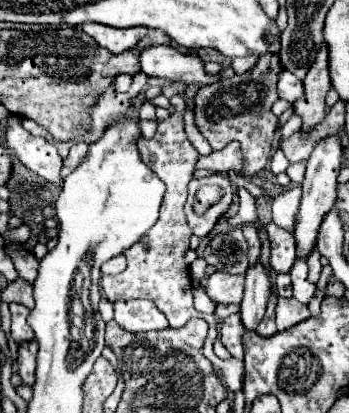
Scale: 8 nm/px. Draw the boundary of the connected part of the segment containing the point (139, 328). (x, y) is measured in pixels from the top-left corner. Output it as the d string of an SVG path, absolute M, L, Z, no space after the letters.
M118 300L114 302L114 320L128 332L148 332L168 328L166 316L150 300Z

